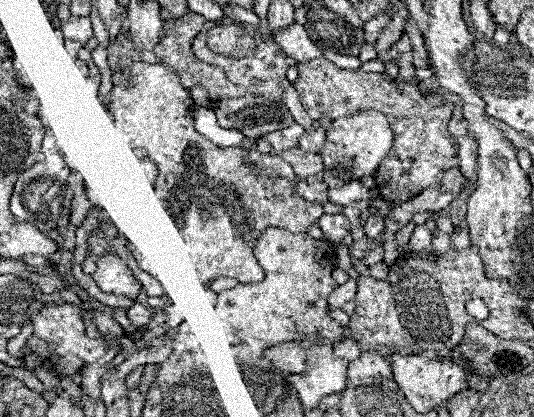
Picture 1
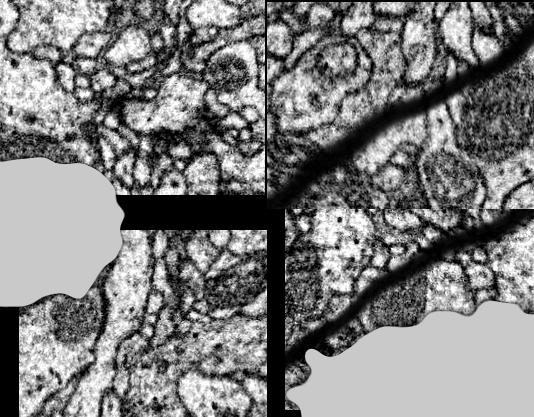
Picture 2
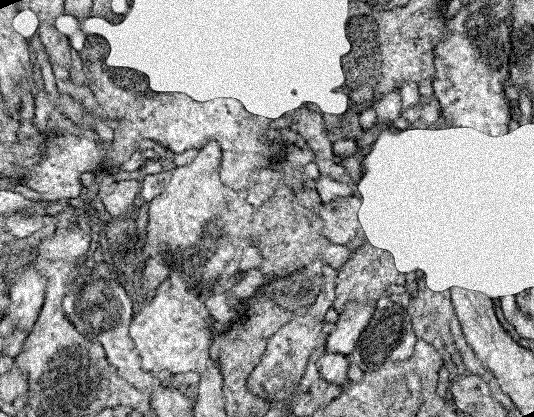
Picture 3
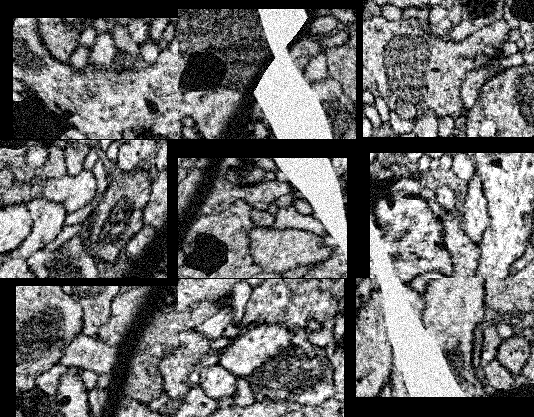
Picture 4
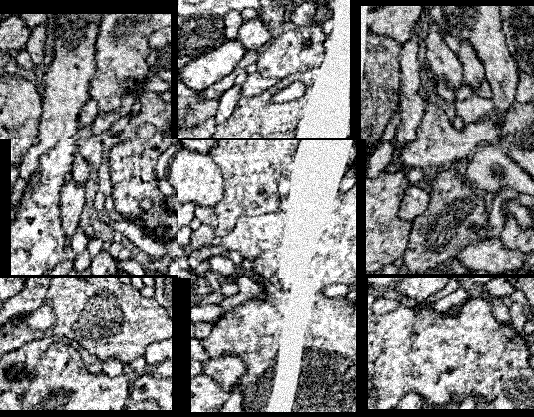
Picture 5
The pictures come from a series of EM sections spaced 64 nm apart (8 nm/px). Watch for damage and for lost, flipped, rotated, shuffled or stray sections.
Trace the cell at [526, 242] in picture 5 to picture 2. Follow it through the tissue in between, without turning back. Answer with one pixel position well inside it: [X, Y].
[498, 120]

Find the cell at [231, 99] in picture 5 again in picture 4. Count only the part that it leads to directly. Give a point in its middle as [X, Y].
[240, 292]

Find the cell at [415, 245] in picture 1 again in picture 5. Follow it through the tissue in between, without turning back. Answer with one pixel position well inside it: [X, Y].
[104, 264]

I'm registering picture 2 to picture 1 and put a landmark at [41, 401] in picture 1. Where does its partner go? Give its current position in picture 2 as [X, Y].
[190, 167]

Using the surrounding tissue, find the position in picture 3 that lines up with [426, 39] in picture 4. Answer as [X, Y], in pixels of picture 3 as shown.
[369, 15]

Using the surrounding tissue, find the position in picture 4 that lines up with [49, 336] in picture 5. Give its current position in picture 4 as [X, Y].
[451, 39]

